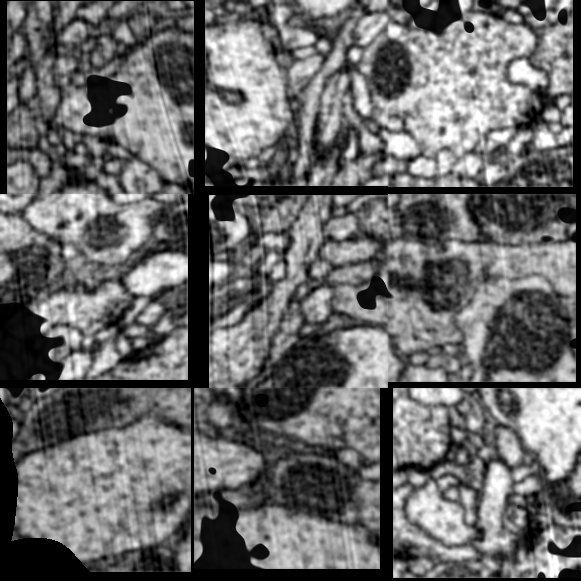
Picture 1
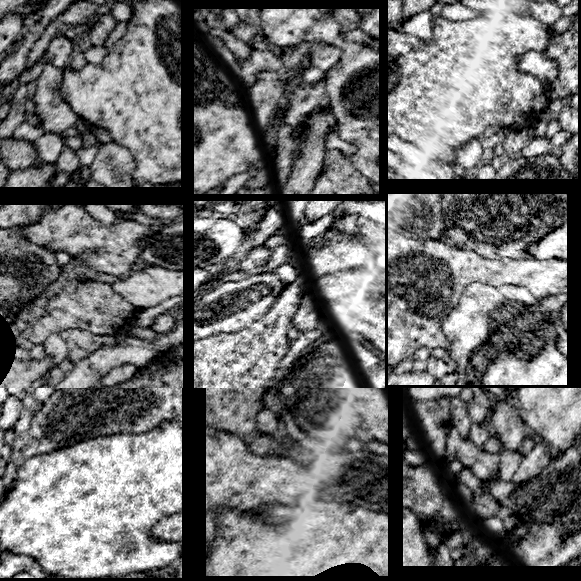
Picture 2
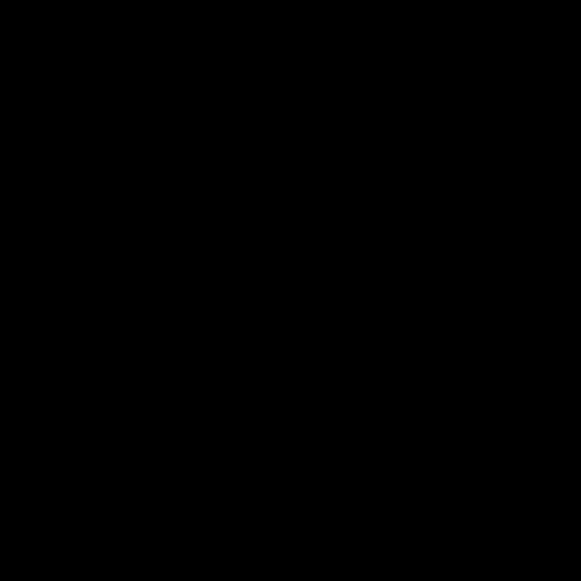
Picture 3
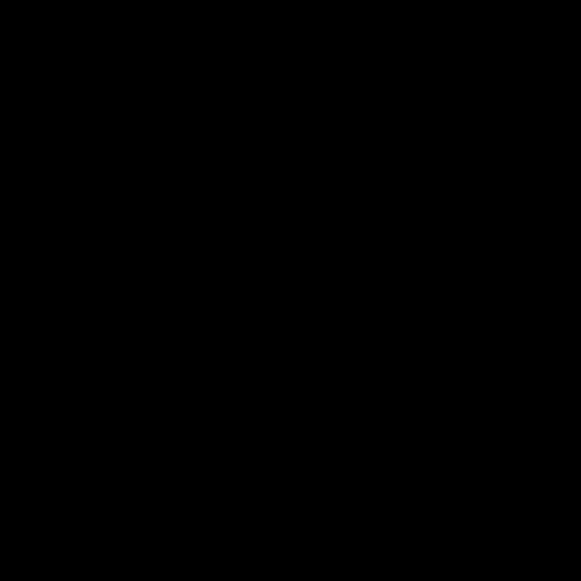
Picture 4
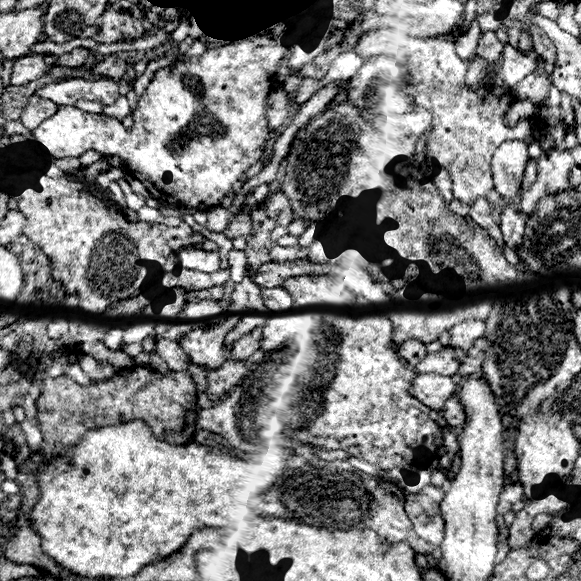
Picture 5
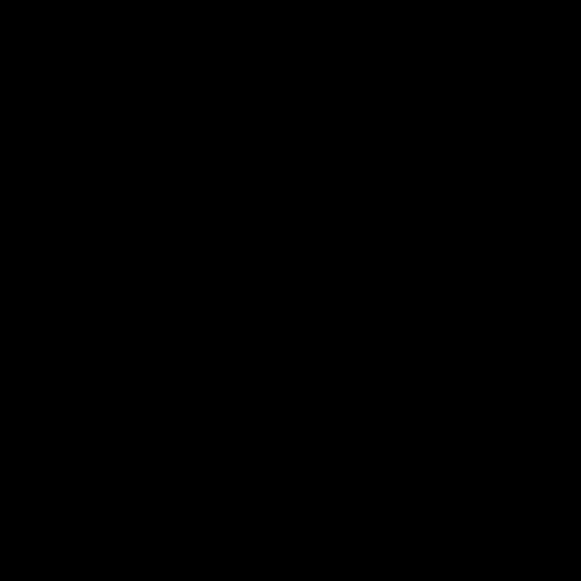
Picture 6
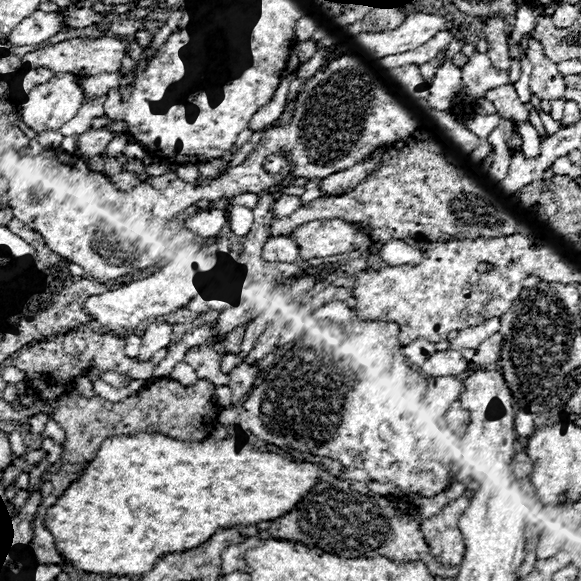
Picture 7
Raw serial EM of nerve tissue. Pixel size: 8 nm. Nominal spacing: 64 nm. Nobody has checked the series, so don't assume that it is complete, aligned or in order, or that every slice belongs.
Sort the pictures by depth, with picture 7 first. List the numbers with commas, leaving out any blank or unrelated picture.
7, 5, 1, 2

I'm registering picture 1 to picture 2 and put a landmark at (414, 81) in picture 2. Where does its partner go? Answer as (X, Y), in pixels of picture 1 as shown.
(422, 75)

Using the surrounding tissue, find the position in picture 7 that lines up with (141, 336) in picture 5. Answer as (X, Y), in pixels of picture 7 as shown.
(161, 342)

